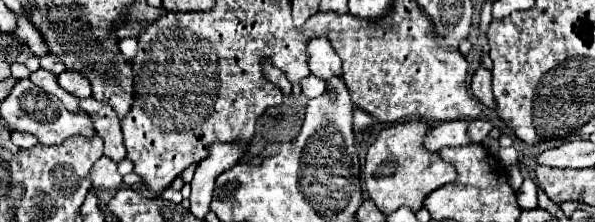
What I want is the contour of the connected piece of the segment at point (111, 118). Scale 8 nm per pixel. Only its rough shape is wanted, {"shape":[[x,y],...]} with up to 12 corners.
{"shape":[[93,97],[79,99],[97,135],[105,157],[125,159],[121,123],[113,107]]}

